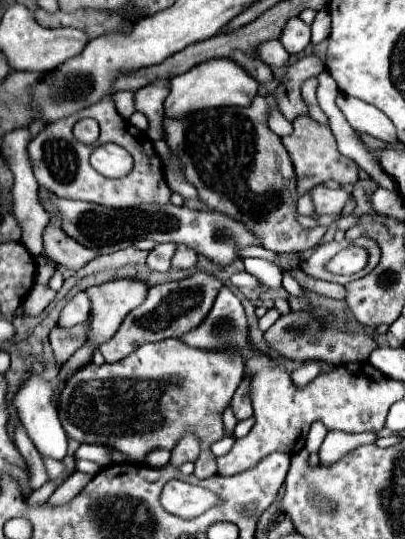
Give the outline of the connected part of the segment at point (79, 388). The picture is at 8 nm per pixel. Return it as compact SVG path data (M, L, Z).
M166 338L140 346L128 356L128 360L122 360L118 364L88 364L80 368L64 388L58 408L60 422L70 438L88 444L112 446L114 450L122 452L130 464L142 464L146 454L152 450L172 450L178 444L178 438L188 432L196 434L200 444L206 444L210 452L210 444L220 440L224 432L222 412L230 404L234 390L244 378L244 358L234 350L238 348L202 350L188 346L178 338Z

